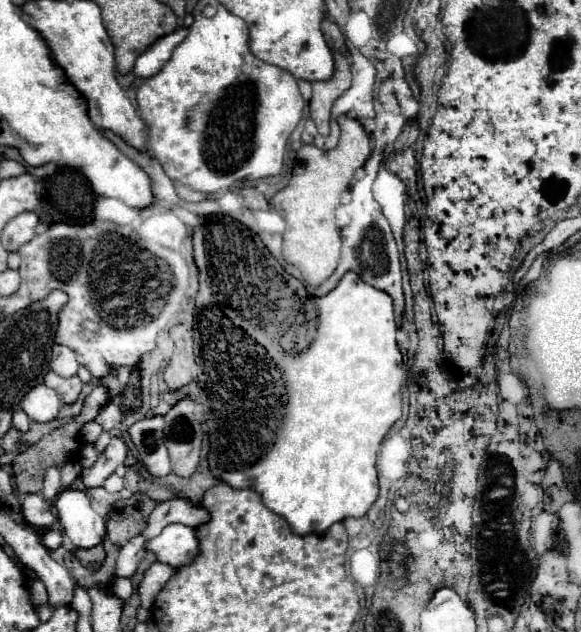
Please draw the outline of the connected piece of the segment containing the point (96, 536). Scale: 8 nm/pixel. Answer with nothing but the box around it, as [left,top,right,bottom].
[53,489,105,547]

